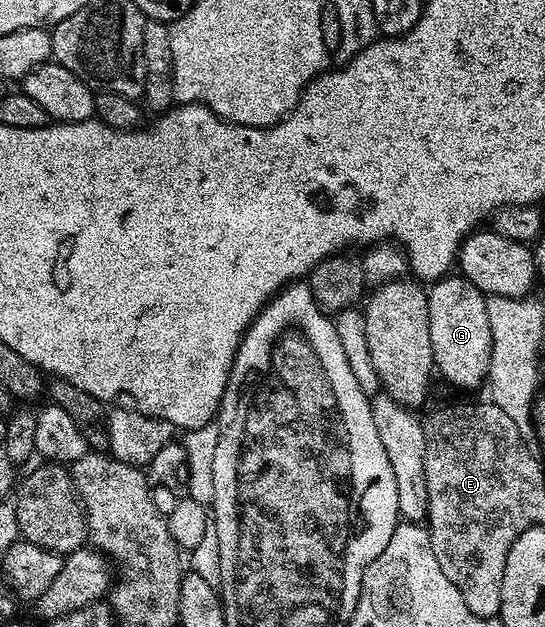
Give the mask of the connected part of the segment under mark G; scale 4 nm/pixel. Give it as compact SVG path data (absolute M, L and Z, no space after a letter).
M461 277L437 280L428 291L428 337L432 337L437 374L442 374L452 386L463 387L466 391L487 382L492 359L492 328L488 325L486 301L487 296L476 289L476 285Z

